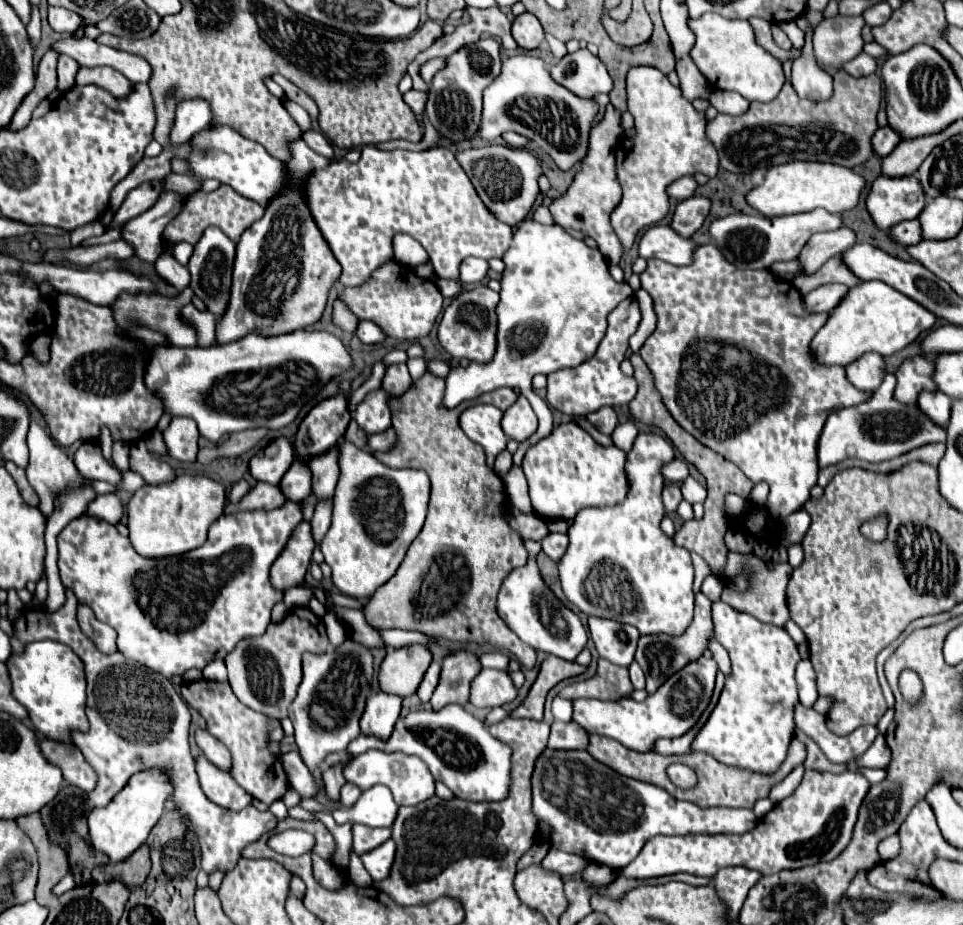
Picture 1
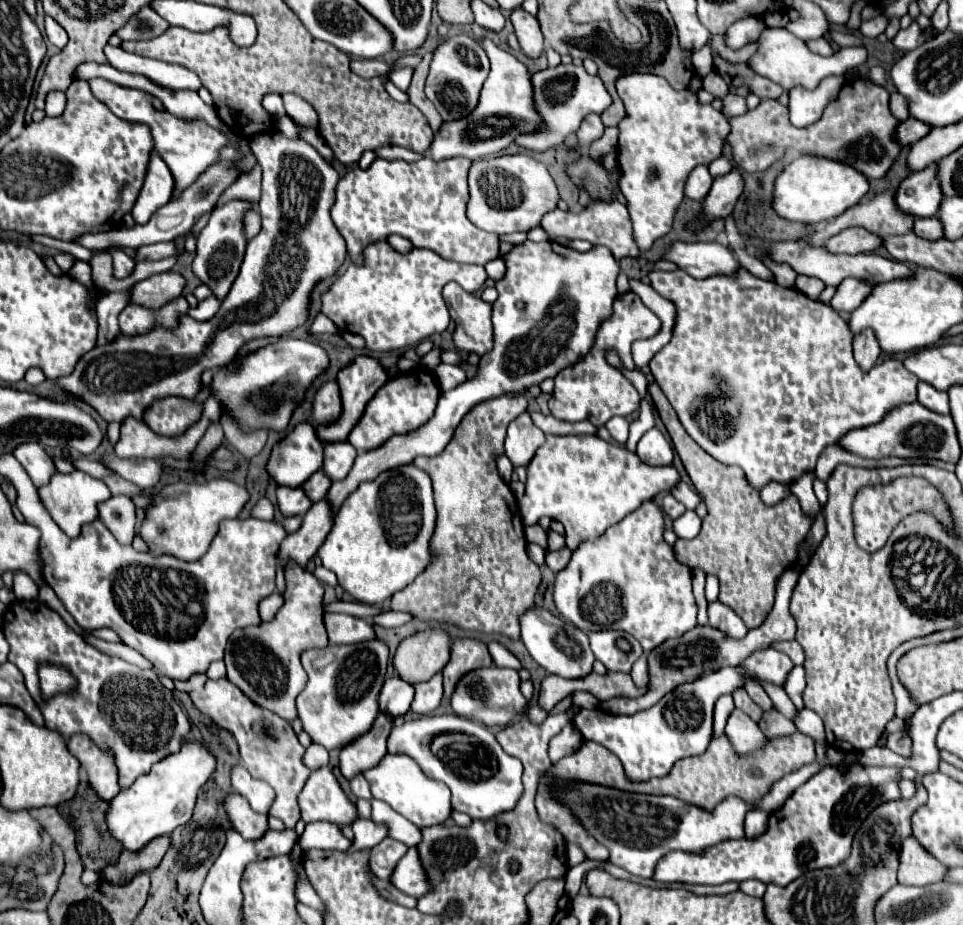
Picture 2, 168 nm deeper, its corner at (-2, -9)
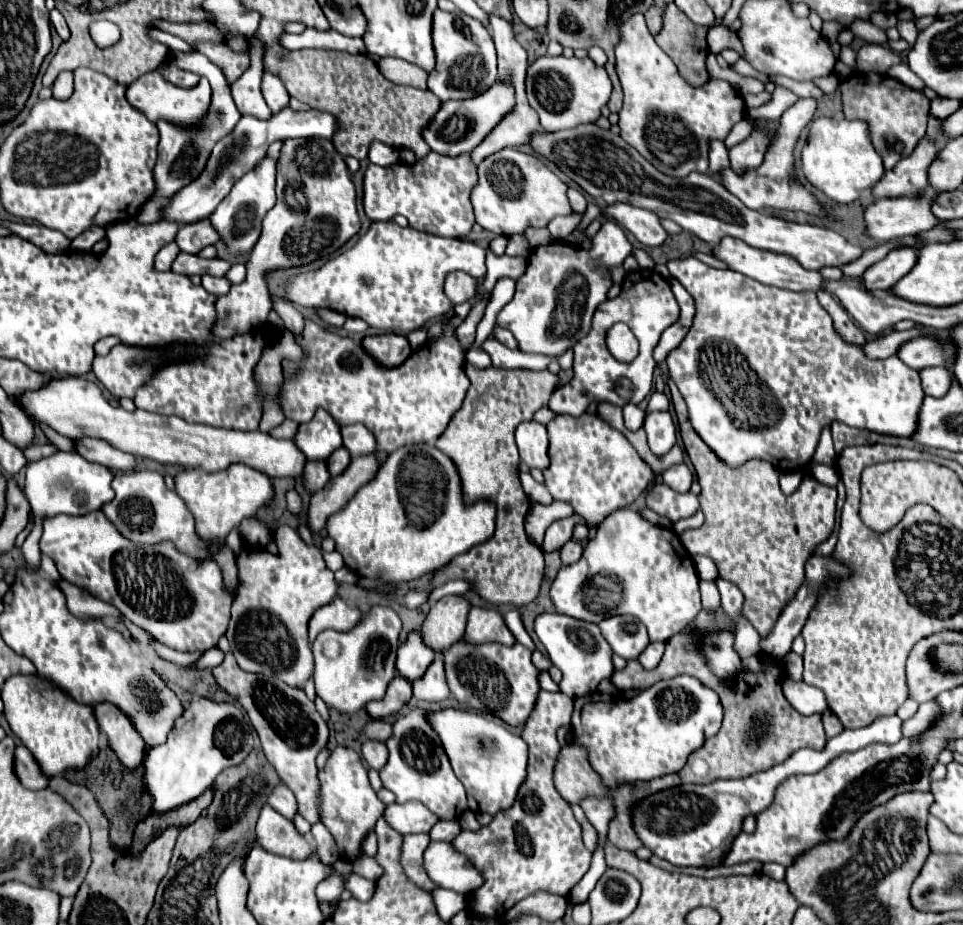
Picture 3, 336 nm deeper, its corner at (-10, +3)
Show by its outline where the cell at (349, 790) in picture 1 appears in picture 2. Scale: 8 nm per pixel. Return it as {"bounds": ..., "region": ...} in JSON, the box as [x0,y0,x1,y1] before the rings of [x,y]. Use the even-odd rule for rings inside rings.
{"bounds":[351,773,371,799],"region":[[[363,773],[355,775],[351,779],[351,791],[355,793],[355,797],[363,797],[363,799],[371,799],[371,793],[369,793],[369,783],[367,779],[363,777]]]}

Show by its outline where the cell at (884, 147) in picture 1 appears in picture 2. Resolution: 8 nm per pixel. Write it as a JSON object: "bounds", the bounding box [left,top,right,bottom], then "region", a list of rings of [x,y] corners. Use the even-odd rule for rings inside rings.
{"bounds":[897,119,931,145],"region":[[[907,119],[897,127],[897,139],[903,145],[911,145],[925,137],[929,131],[931,127],[927,127],[927,123],[919,123],[919,119]]]}

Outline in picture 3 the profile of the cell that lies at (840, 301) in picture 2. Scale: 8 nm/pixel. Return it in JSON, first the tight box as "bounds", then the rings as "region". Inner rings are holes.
{"bounds":[861,247,917,291],"region":[[[911,247],[889,251],[885,259],[867,267],[867,271],[861,275],[863,285],[867,287],[867,291],[891,287],[891,283],[897,283],[903,275],[907,275],[907,271],[911,271],[911,267],[915,265],[915,255],[917,251]]]}

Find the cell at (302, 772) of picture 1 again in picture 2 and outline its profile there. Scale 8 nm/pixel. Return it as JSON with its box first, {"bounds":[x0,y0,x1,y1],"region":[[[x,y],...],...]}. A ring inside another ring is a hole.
{"bounds":[299,767,359,827],"region":[[[321,767],[311,773],[299,795],[299,809],[305,823],[329,821],[343,827],[359,817],[355,803],[349,801],[331,767]]]}

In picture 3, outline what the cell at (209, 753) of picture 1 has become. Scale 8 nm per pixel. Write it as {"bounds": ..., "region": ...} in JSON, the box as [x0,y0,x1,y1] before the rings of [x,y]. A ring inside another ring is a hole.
{"bounds":[267,783,297,819],"region":[[[277,783],[273,787],[273,791],[269,793],[267,797],[267,803],[279,811],[283,817],[287,819],[293,819],[293,815],[297,813],[297,807],[295,807],[295,795],[291,793],[289,787],[285,787],[285,783]]]}

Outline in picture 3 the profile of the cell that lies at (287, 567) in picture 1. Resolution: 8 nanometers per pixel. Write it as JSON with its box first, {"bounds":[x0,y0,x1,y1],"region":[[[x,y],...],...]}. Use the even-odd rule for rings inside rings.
{"bounds":[307,455,379,533],"region":[[[367,455],[363,459],[351,461],[347,471],[343,471],[337,477],[331,477],[329,483],[317,491],[311,501],[309,501],[309,511],[307,511],[307,523],[311,533],[319,533],[325,529],[325,523],[331,515],[339,513],[347,501],[357,493],[363,483],[375,475],[379,465],[375,465],[375,455]]]}

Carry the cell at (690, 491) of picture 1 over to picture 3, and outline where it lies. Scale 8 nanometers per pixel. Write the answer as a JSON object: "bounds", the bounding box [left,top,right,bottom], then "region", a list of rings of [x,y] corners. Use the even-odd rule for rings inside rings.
{"bounds":[663,463,693,493],"region":[[[679,463],[679,465],[673,465],[669,467],[665,473],[663,473],[663,481],[679,491],[679,493],[687,493],[691,489],[691,483],[693,483],[693,475],[689,471],[689,467],[685,463]]]}

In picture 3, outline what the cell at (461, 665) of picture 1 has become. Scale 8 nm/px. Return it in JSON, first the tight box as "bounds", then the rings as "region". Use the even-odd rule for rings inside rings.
{"bounds":[463,607,515,645],"region":[[[473,607],[469,611],[467,619],[467,631],[463,635],[465,643],[477,645],[477,643],[501,643],[501,645],[513,645],[515,639],[509,633],[509,629],[503,623],[503,617],[495,609],[481,609]]]}

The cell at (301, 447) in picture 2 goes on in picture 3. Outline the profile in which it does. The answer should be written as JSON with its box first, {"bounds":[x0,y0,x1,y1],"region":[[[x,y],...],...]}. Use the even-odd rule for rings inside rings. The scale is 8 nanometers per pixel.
{"bounds":[293,409,341,461],"region":[[[317,409],[315,417],[309,423],[299,425],[293,441],[307,461],[327,461],[333,451],[341,447],[339,425],[327,415],[327,411]]]}

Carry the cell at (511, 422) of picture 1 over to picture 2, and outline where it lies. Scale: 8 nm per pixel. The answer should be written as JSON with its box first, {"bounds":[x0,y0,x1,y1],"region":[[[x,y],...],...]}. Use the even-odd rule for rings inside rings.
{"bounds":[505,413,545,467],"region":[[[523,413],[519,419],[515,419],[507,429],[505,439],[505,455],[511,459],[513,467],[527,465],[535,451],[545,443],[545,435],[541,429],[537,429],[529,417],[529,413]]]}

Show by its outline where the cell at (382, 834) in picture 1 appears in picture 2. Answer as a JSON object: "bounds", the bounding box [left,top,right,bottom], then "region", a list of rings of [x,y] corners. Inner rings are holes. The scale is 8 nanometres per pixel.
{"bounds":[371,839,407,881],"region":[[[383,839],[379,845],[375,845],[371,849],[371,869],[373,873],[383,879],[383,881],[391,881],[391,871],[395,869],[395,863],[399,863],[399,859],[407,853],[407,845],[395,841],[395,839]]]}

